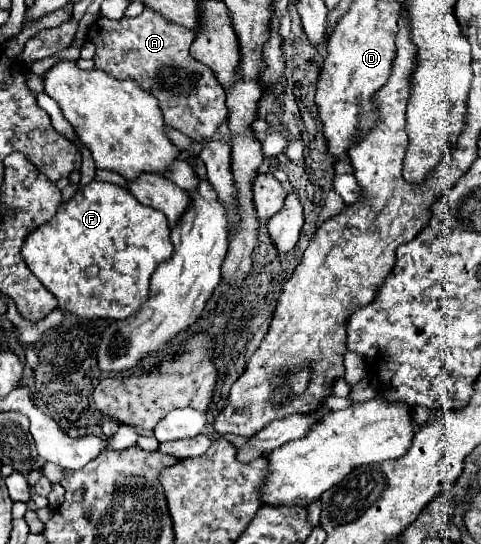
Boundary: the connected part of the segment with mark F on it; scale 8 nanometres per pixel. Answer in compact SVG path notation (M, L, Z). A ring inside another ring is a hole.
M91 181L61 205L49 223L29 233L21 255L31 273L57 297L61 309L85 319L127 319L147 301L149 281L157 265L173 255L173 245L169 243L167 217L161 211L141 205L119 185ZM89 267L97 267L97 275L87 275Z

